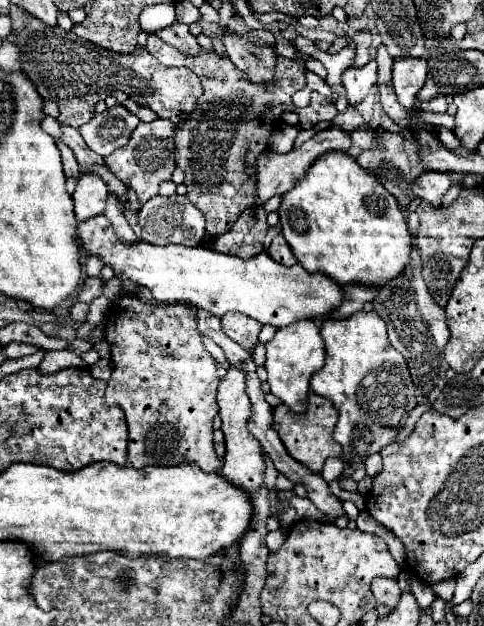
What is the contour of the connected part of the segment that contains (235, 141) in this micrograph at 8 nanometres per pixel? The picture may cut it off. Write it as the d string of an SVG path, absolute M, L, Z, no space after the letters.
M148 35L146 51L156 57L166 67L188 67L192 69L204 87L196 113L188 115L180 129L176 129L176 165L186 173L188 201L194 203L206 217L206 233L208 237L216 237L228 231L238 215L256 203L256 175L254 161L268 147L268 139L280 115L284 112L295 112L299 116L303 129L312 129L320 121L332 121L336 115L336 107L328 103L326 97L312 91L312 101L308 107L296 107L292 103L292 95L306 87L304 77L304 61L300 57L286 59L278 57L276 61L276 77L272 89L262 89L252 85L230 61L220 59L216 53L200 51L198 57L186 57L172 45L164 43L156 35Z

